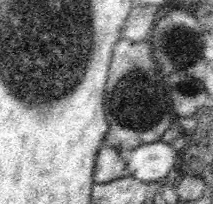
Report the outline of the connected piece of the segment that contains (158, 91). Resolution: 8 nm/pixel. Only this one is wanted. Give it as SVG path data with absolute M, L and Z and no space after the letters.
M120 38L113 44L104 95L105 115L109 125L105 142L116 148L122 158L128 160L139 145L159 142L164 132L170 128L172 106L170 106L170 88L166 80L169 80L169 75L163 74L154 64L149 40L134 42Z

